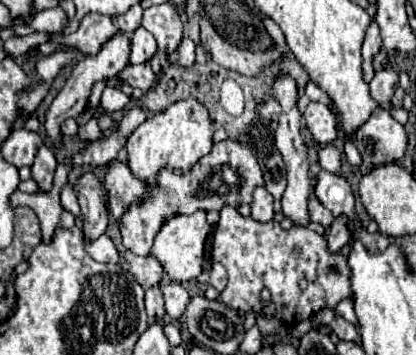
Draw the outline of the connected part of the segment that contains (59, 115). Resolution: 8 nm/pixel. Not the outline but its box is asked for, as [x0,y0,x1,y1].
[45,31,131,145]

